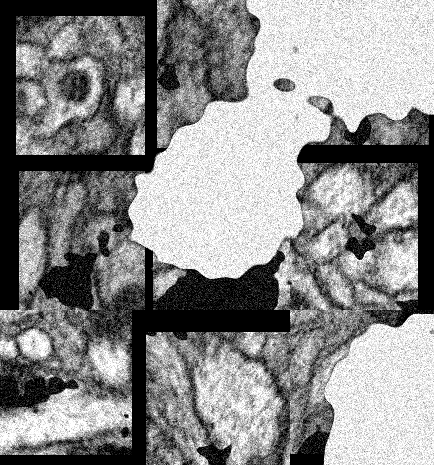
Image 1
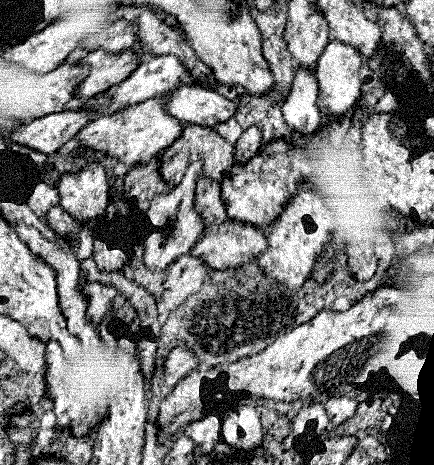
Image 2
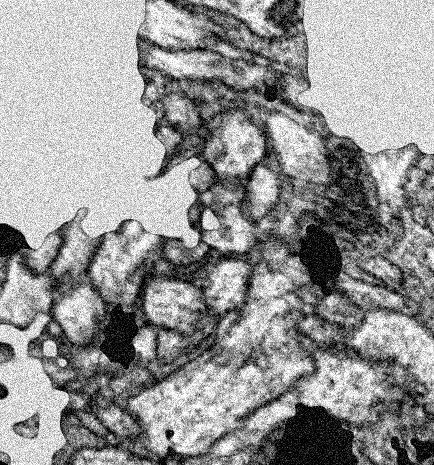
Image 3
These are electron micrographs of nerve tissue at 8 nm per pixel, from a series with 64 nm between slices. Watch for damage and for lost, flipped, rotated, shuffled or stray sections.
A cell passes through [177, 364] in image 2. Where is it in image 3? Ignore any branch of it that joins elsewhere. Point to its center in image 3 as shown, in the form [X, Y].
[386, 271]

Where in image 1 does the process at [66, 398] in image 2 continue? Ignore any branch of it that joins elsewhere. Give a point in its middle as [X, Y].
[178, 94]

